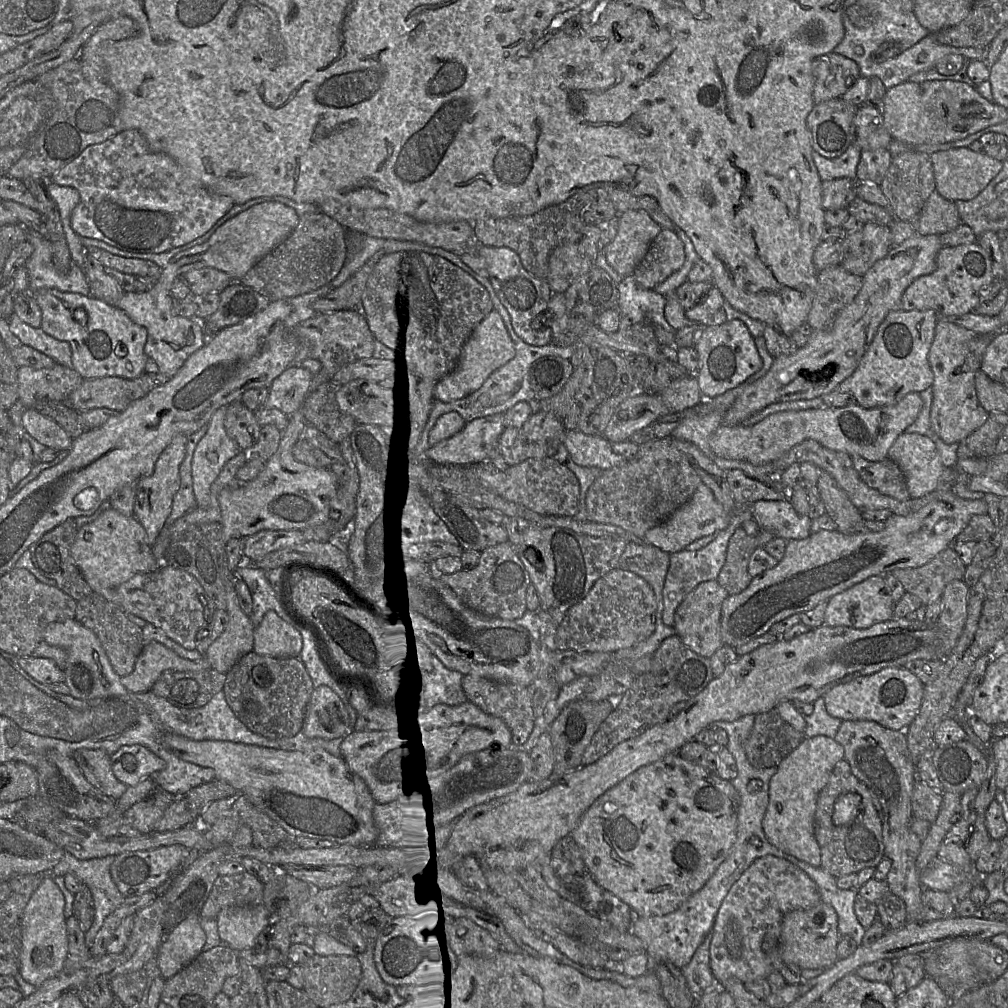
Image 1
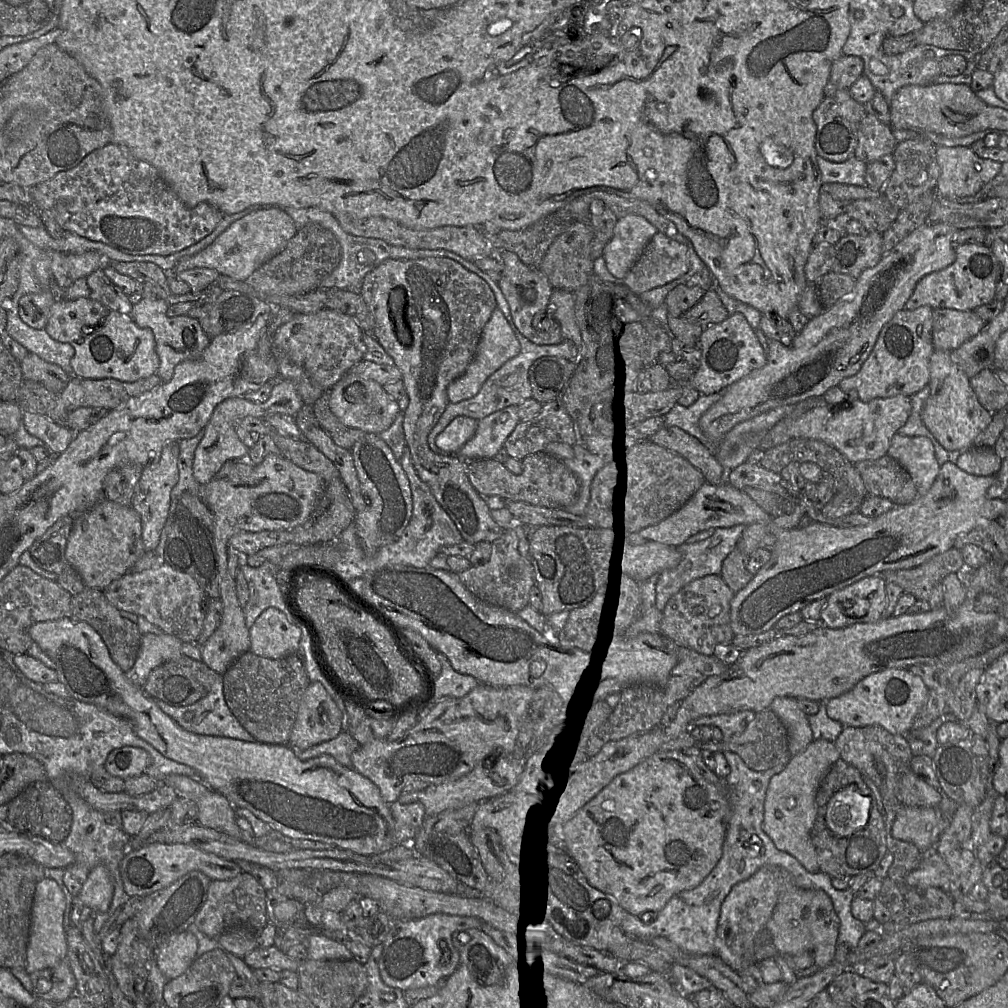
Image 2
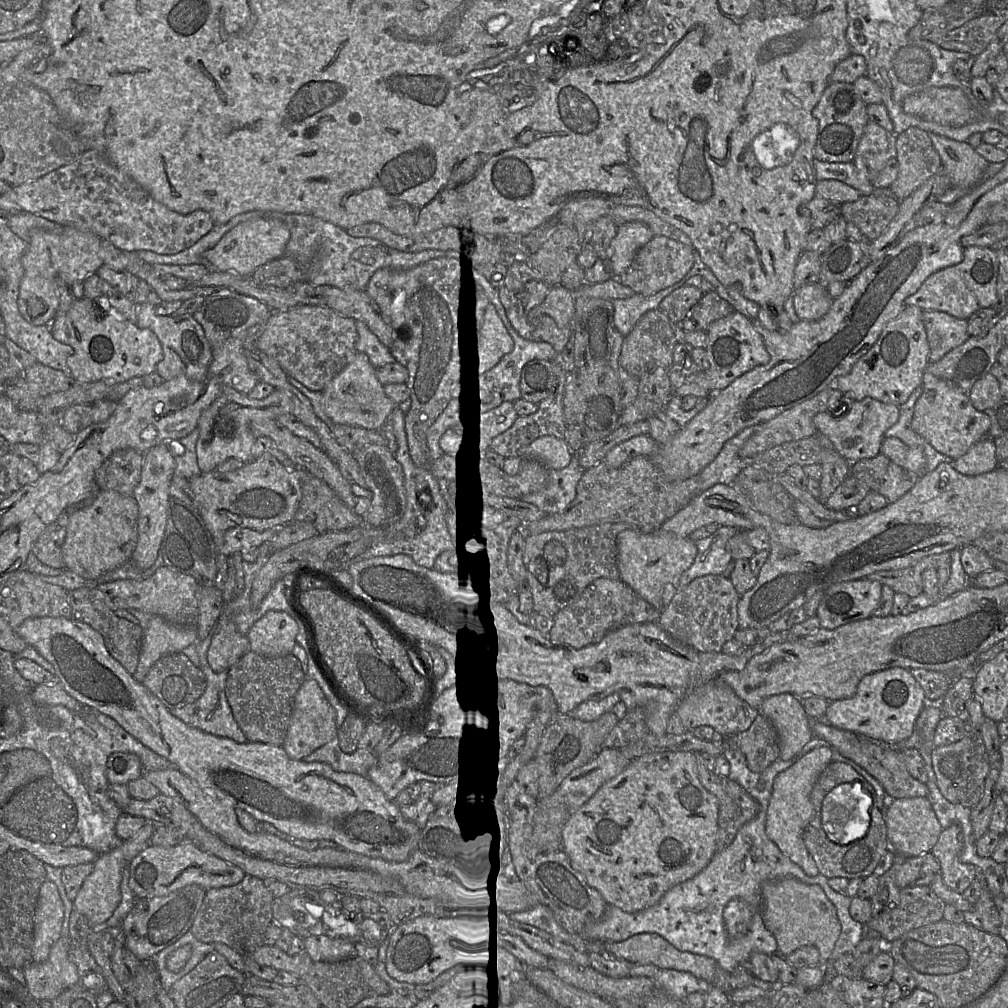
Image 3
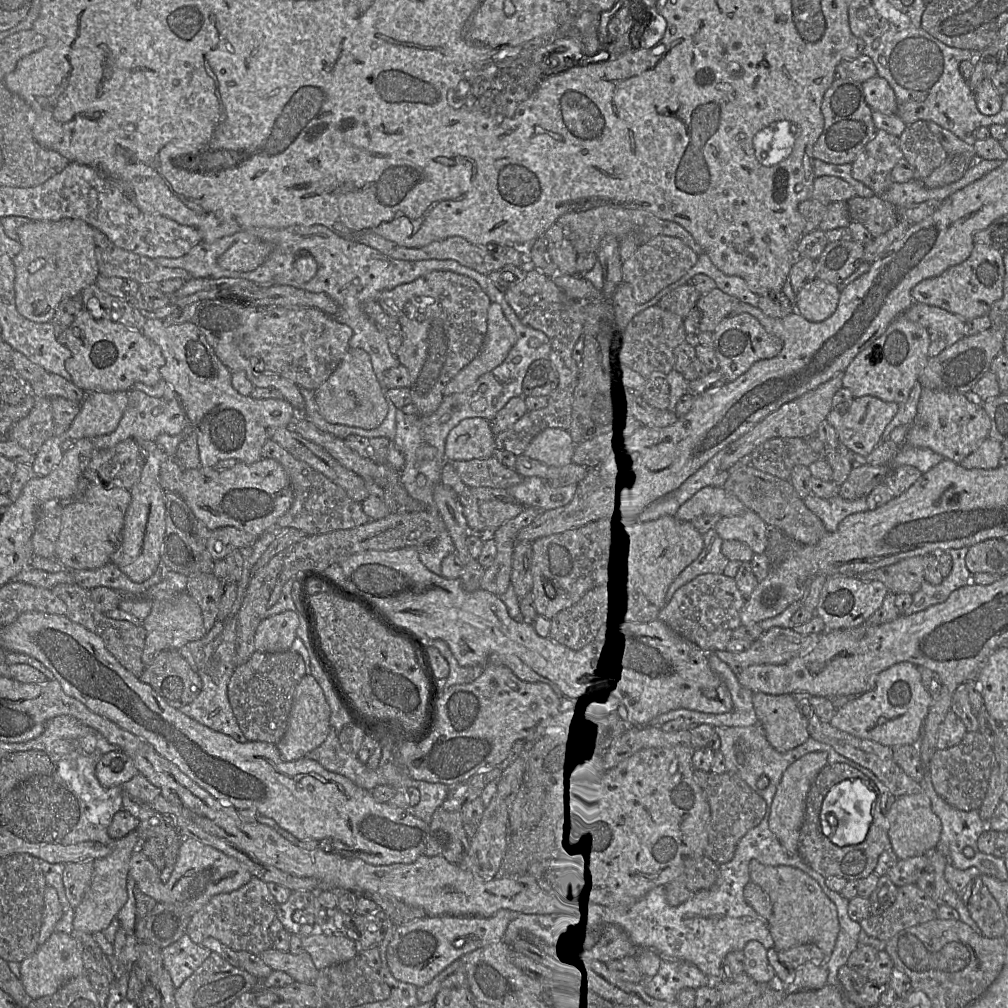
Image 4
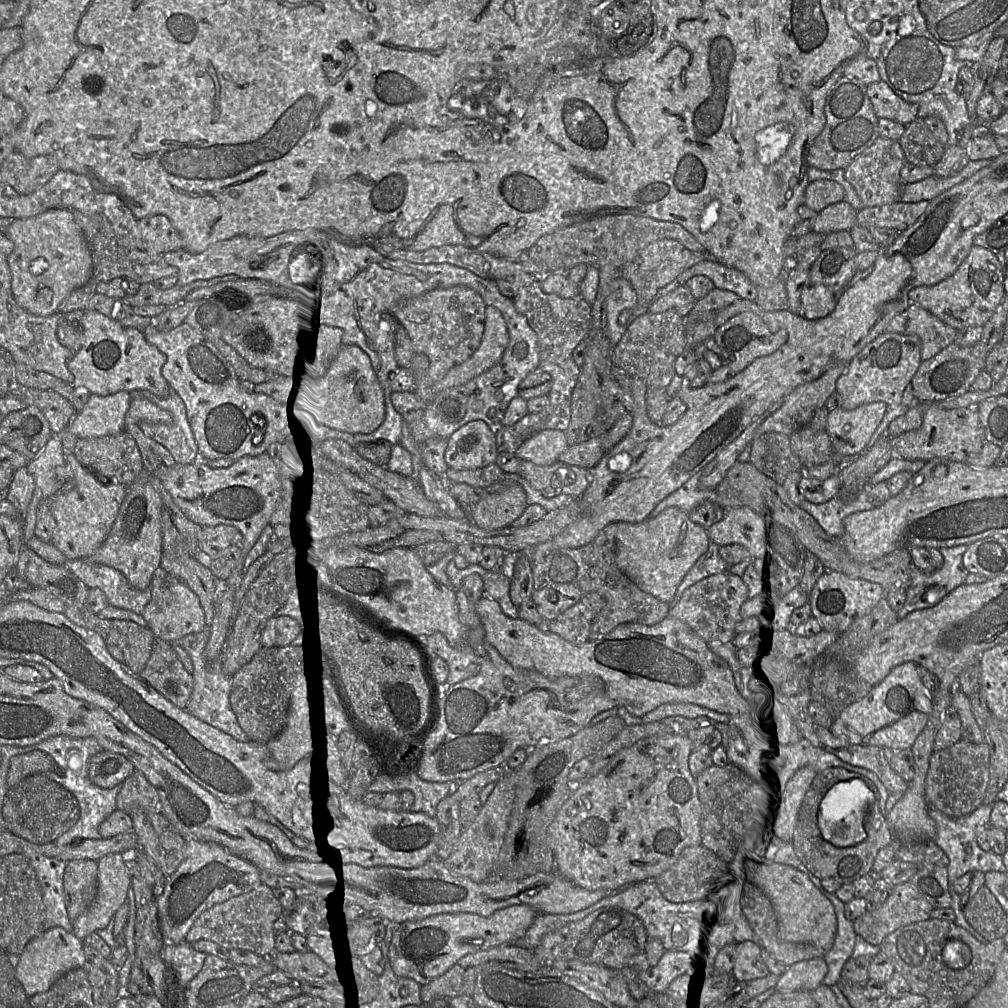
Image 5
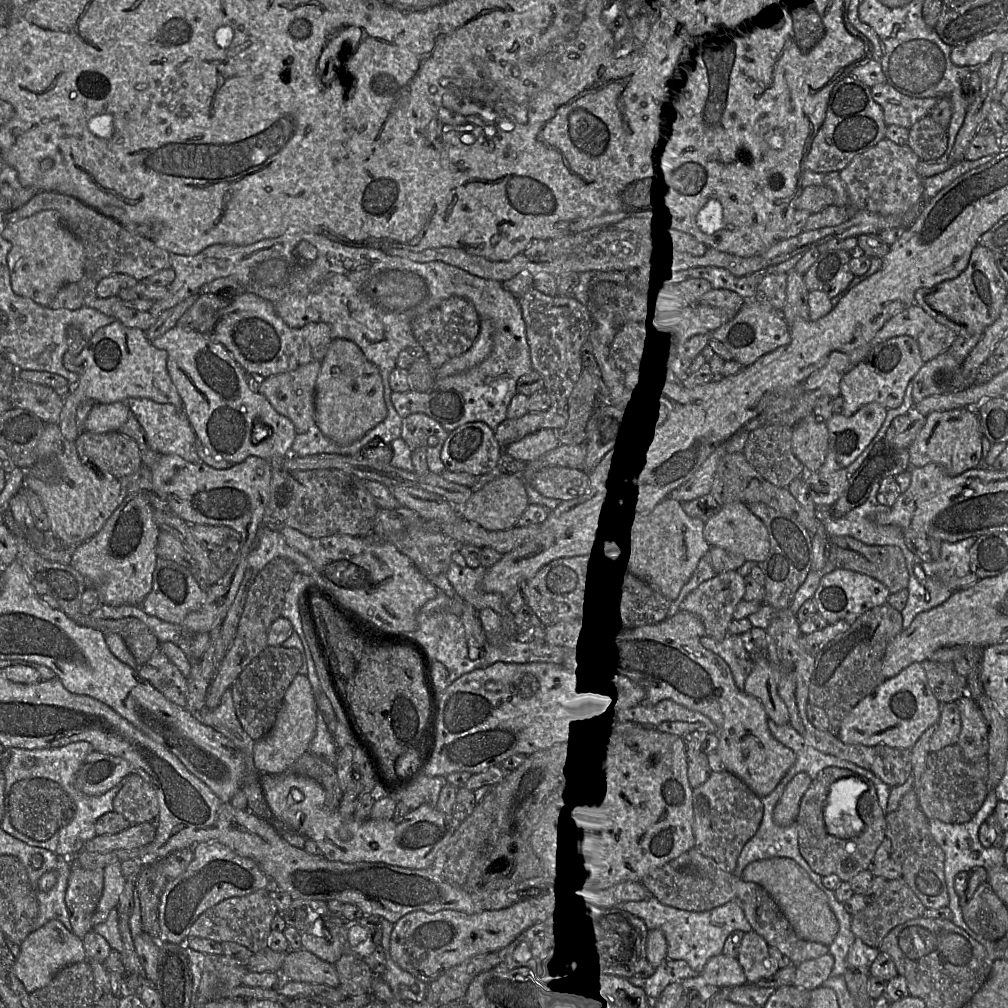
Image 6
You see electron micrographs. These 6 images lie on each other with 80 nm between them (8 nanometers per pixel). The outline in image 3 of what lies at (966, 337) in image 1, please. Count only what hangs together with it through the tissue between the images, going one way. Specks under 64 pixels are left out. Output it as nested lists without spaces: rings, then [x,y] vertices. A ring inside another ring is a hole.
[[[927,371],[923,375],[922,386],[922,394],[914,406],[911,426],[915,433],[929,442],[938,452],[956,460],[987,436],[990,416],[972,405],[968,391],[939,379]]]

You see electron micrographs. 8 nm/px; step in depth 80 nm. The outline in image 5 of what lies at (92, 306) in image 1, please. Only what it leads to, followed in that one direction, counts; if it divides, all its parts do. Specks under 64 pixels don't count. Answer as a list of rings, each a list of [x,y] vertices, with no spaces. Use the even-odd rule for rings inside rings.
[[[93,310],[84,311],[81,325],[84,343],[67,362],[68,370],[74,375],[74,387],[84,387],[90,394],[100,396],[135,390],[147,390],[160,398],[170,394],[171,387],[162,375],[167,356],[148,343],[143,331],[125,327]]]

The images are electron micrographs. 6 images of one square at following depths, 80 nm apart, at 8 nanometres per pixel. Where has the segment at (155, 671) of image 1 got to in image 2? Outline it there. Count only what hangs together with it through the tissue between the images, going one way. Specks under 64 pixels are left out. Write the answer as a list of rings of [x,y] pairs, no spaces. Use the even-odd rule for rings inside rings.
[[[144,634],[134,666],[125,673],[127,679],[143,688],[153,669],[166,661],[182,657],[182,644],[180,639],[170,634]]]

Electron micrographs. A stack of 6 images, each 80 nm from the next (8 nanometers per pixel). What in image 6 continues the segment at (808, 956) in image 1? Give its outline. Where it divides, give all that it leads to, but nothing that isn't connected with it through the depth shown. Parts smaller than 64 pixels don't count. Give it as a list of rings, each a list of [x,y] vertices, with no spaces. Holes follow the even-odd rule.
[[[774,857],[753,861],[745,867],[741,878],[757,883],[766,890],[799,938],[826,946],[833,942],[839,930],[839,923],[829,906],[828,898],[794,860]]]

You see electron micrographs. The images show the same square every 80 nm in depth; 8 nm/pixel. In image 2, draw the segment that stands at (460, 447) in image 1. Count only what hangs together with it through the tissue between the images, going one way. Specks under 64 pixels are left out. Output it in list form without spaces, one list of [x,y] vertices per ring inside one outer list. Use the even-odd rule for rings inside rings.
[[[507,406],[477,421],[476,432],[456,453],[463,460],[494,459],[520,422],[518,407]]]

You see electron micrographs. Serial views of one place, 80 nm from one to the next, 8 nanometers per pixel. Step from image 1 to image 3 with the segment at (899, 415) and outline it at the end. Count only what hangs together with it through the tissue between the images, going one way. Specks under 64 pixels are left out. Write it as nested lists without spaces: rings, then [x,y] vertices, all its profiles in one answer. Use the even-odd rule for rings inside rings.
[[[866,397],[853,401],[850,407],[842,411],[820,412],[813,418],[817,433],[825,435],[837,452],[849,462],[871,459],[881,452],[886,431],[899,419],[900,407],[877,399]]]

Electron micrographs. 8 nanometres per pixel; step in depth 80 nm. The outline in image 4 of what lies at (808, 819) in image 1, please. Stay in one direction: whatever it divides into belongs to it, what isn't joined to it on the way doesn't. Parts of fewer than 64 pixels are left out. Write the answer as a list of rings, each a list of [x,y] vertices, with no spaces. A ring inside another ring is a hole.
[[[823,751],[804,755],[786,769],[777,787],[770,809],[769,828],[789,854],[798,855],[798,841],[804,819],[806,797],[815,777],[827,765],[827,756],[828,753]]]

